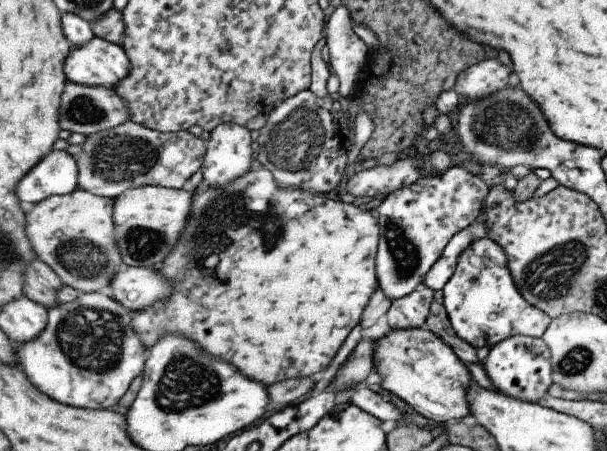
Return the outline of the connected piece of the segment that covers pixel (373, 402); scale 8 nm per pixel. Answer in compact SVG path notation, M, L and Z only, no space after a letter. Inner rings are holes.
M366 385L357 389L352 396L351 402L382 422L395 421L395 423L399 424L403 421L401 409L397 408L393 402L385 401L379 393L373 392Z

